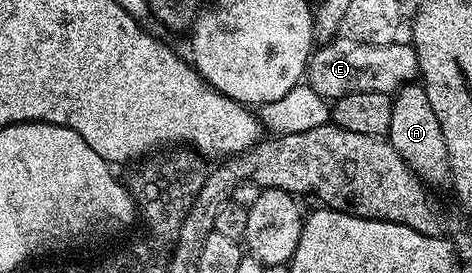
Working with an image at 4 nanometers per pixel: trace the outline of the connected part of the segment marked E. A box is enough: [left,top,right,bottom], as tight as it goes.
[306,36,419,100]

